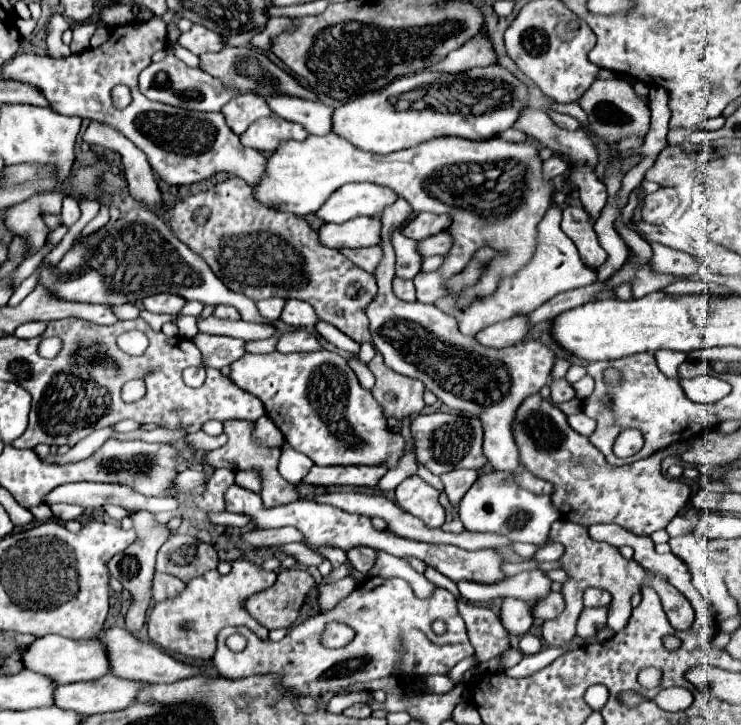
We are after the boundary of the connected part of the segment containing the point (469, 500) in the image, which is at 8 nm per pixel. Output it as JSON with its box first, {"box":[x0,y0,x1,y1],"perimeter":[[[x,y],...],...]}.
{"box":[459,472,561,546],"perimeter":[[[485,472],[479,476],[459,504],[461,522],[469,532],[493,532],[507,536],[511,542],[529,542],[543,546],[549,540],[551,524],[559,520],[561,514],[557,514],[557,510],[551,506],[549,496],[539,496],[513,484],[505,484],[505,478],[509,476],[511,474],[501,472]]]}

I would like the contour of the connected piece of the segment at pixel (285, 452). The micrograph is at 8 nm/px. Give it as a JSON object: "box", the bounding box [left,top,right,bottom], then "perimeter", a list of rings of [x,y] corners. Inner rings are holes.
{"box":[278,441,313,484],"perimeter":[[[286,441],[283,443],[278,471],[287,482],[299,484],[313,465],[310,458],[293,450]]]}

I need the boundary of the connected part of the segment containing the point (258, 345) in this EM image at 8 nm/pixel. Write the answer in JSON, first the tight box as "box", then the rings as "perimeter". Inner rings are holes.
{"box":[245,338,277,354],"perimeter":[[[277,338],[247,342],[247,344],[245,344],[245,350],[247,350],[249,354],[263,354],[263,352],[273,352],[273,350],[275,350],[275,342],[277,342]]]}

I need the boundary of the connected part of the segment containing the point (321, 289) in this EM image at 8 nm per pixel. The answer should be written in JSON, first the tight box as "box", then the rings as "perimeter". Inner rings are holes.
{"box":[169,178,377,344],"perimeter":[[[229,178],[227,182],[217,184],[207,192],[189,196],[187,200],[181,200],[173,208],[169,208],[169,218],[173,218],[171,228],[177,234],[177,238],[181,238],[191,250],[199,252],[199,256],[211,266],[211,270],[217,274],[217,278],[225,282],[229,290],[241,292],[247,298],[253,298],[255,302],[273,296],[279,298],[303,296],[303,300],[313,306],[319,320],[333,324],[359,344],[371,342],[371,334],[367,328],[369,320],[365,318],[365,306],[369,306],[369,302],[377,292],[375,278],[353,266],[339,250],[323,248],[317,242],[315,230],[311,230],[303,218],[261,206],[253,198],[253,188],[245,180]]]}

